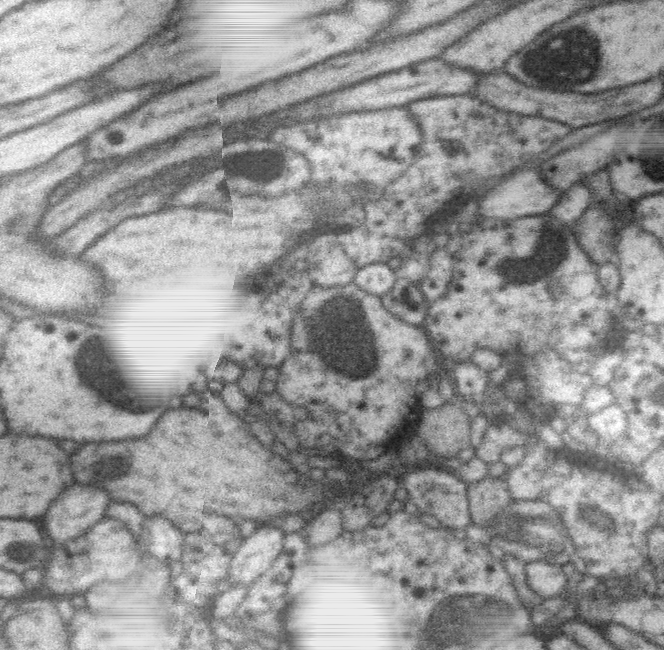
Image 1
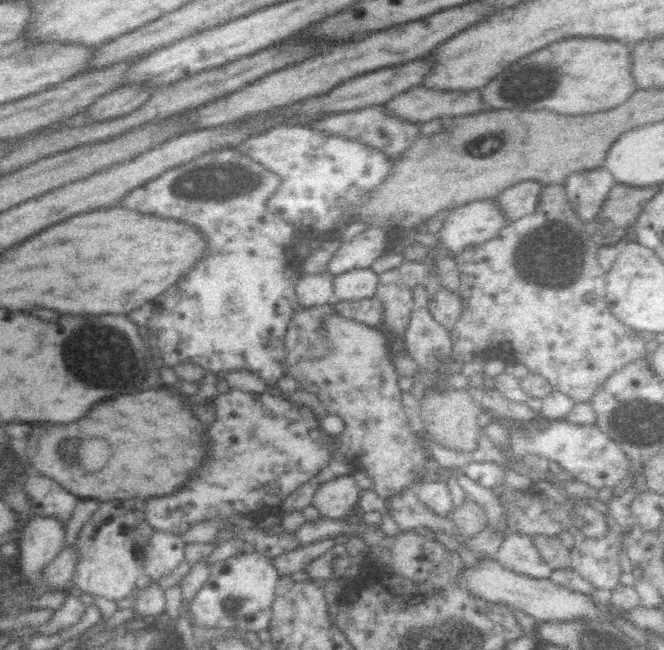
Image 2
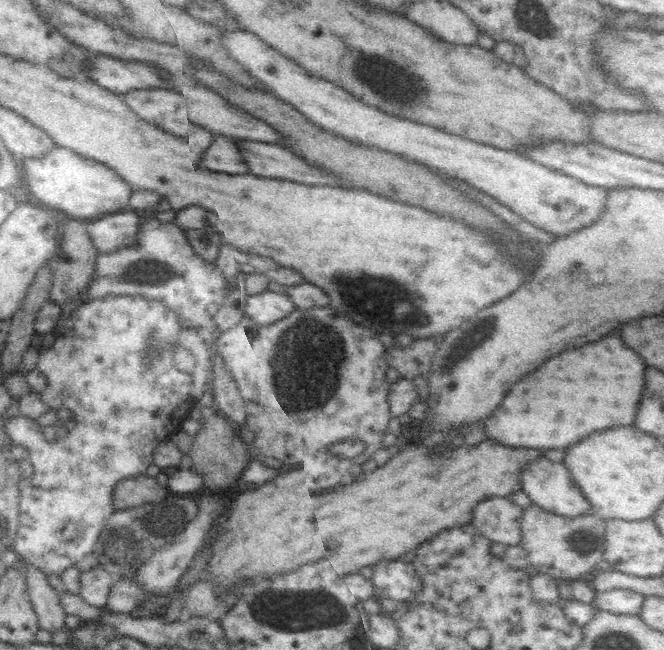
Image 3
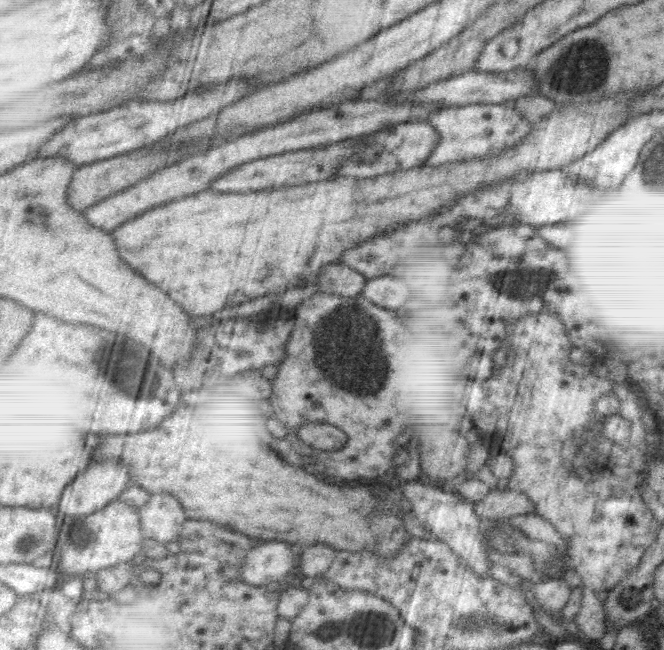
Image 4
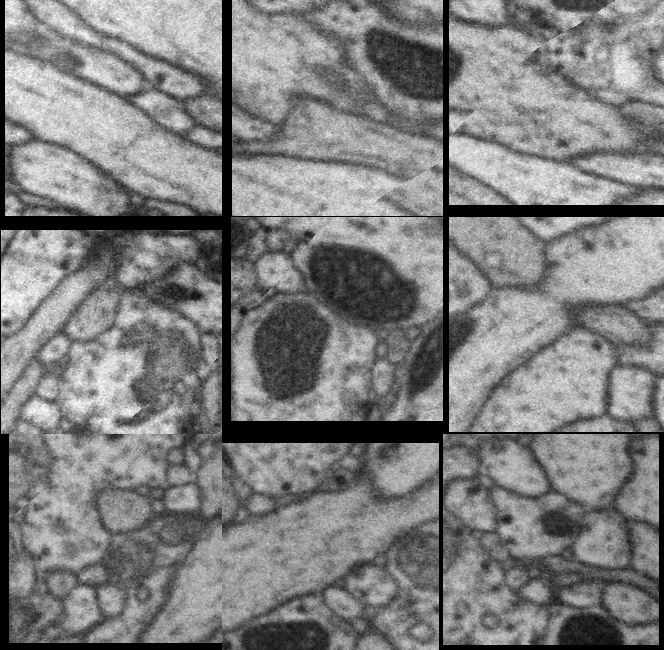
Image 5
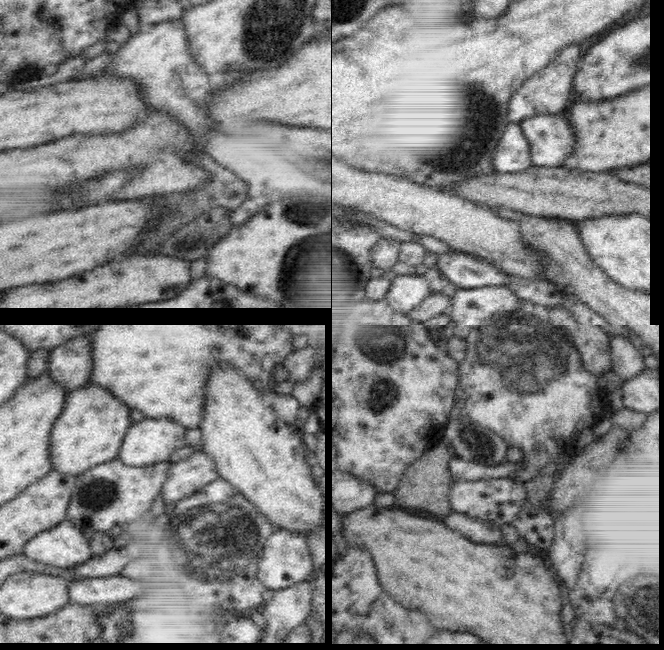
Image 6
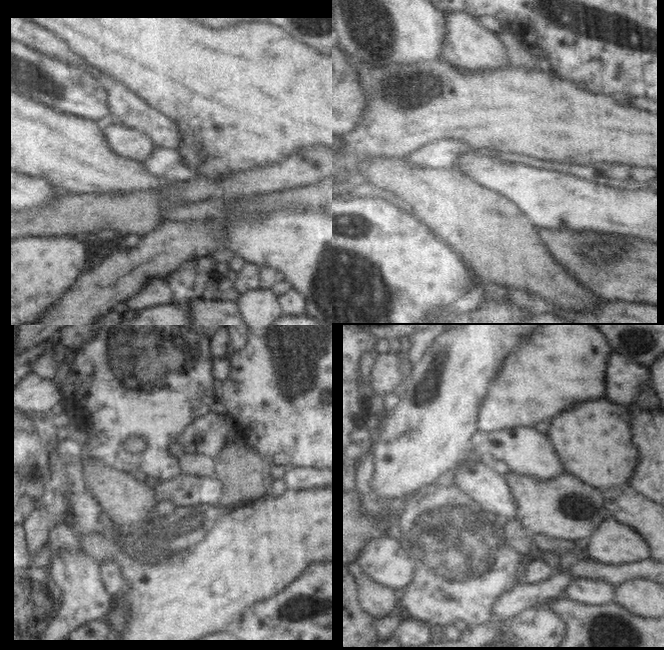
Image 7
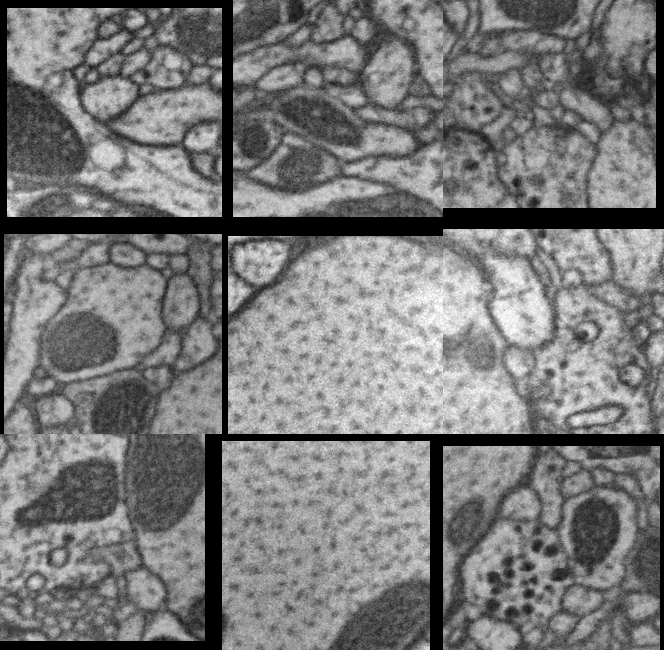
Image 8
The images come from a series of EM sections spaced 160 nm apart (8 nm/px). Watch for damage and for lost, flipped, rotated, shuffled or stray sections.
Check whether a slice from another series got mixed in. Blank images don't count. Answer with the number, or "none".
8

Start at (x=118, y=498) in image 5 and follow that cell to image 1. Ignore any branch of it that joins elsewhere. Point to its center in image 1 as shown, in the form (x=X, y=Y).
(x=487, y=498)

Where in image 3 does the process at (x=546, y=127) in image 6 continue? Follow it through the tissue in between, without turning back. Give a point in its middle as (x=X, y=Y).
(x=173, y=112)

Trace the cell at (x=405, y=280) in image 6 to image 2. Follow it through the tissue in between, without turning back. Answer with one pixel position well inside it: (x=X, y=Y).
(x=359, y=284)

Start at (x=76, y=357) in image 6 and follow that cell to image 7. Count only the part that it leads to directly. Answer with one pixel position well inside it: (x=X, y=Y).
(x=625, y=378)

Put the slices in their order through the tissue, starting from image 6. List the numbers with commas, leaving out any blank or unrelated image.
6, 7, 5, 3, 4, 1, 2

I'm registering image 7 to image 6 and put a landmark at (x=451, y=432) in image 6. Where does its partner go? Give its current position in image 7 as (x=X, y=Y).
(x=220, y=428)

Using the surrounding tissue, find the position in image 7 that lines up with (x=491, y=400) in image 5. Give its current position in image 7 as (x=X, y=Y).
(x=507, y=389)

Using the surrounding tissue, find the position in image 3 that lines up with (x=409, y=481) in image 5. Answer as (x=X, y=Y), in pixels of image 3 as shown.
(x=428, y=476)

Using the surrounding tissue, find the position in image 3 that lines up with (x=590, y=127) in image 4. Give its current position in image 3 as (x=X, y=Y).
(x=69, y=113)

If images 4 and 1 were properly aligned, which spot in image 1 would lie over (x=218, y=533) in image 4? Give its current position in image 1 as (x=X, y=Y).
(x=219, y=522)

